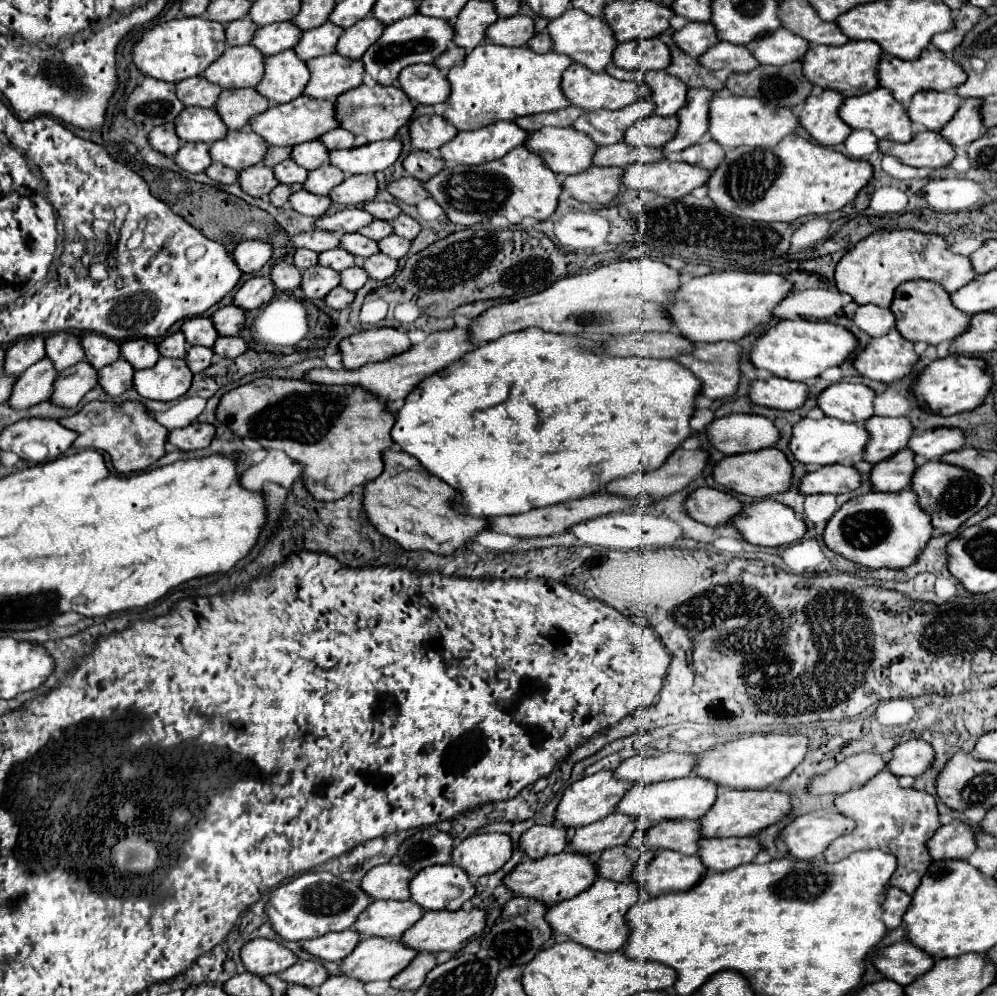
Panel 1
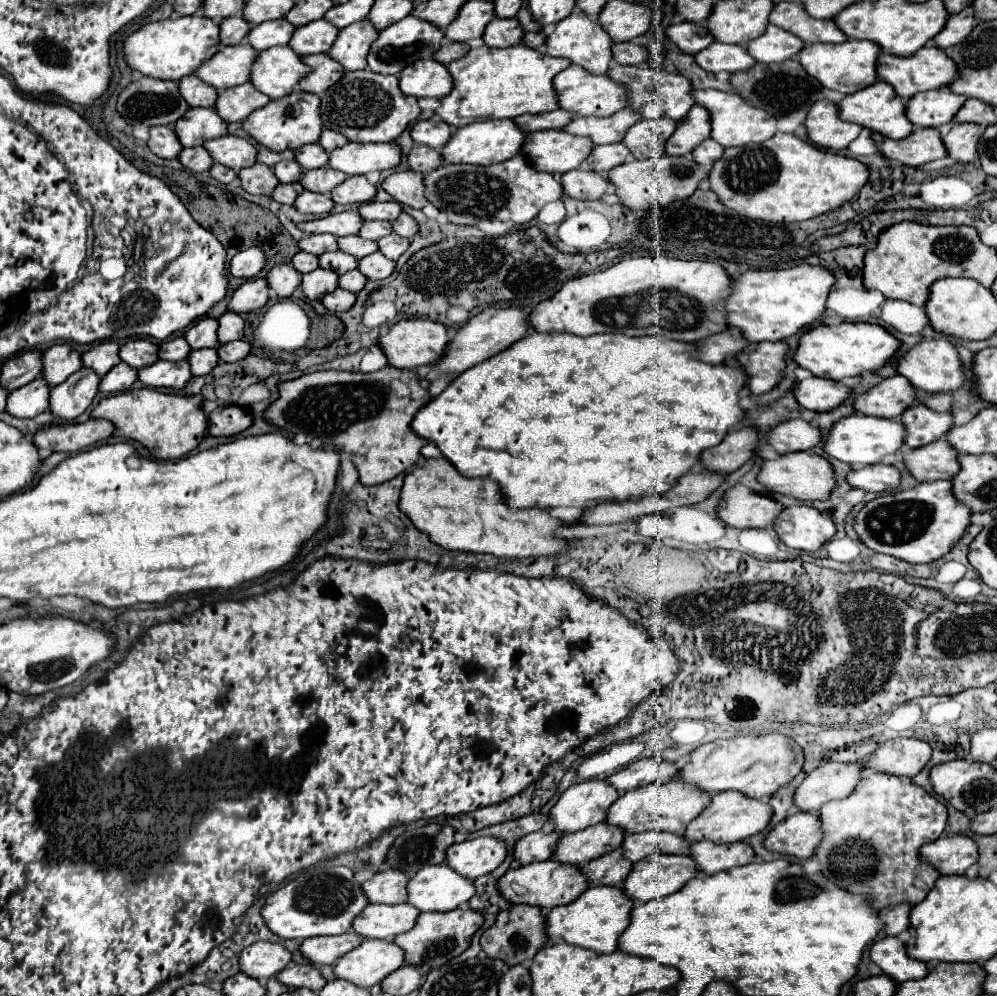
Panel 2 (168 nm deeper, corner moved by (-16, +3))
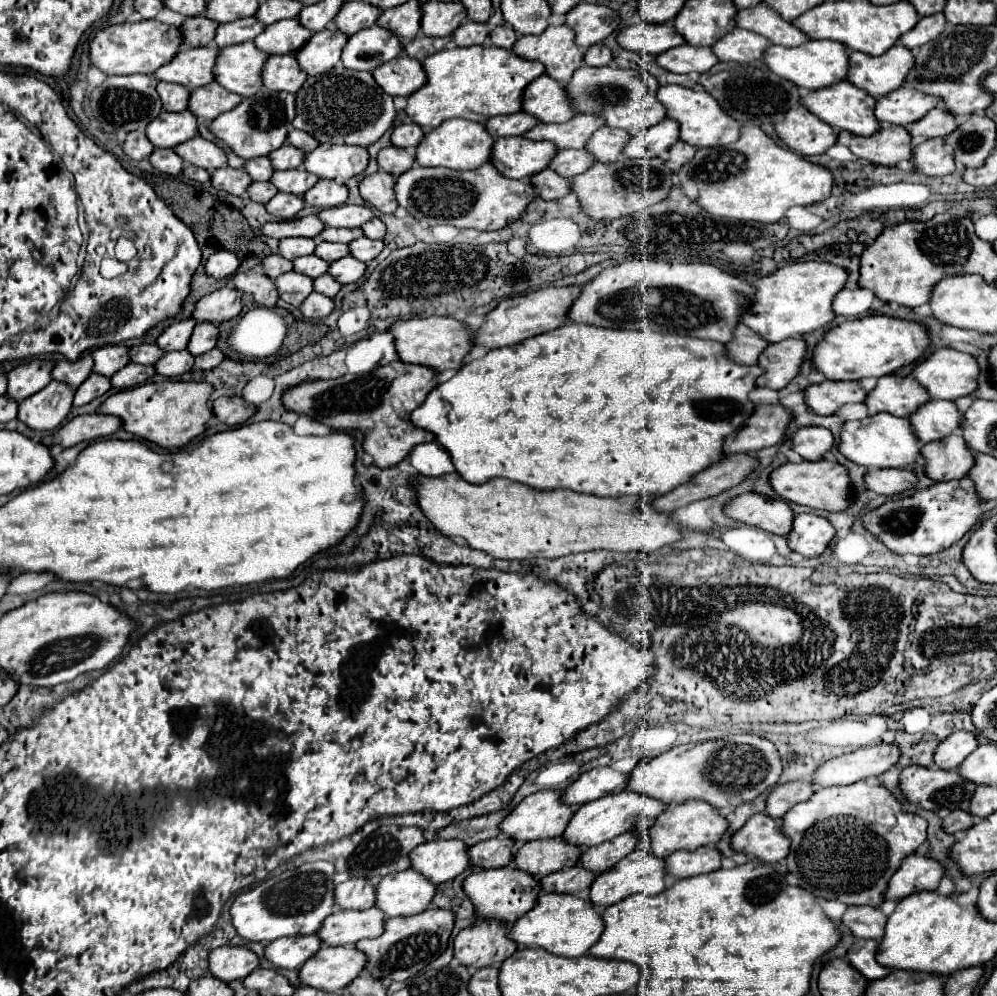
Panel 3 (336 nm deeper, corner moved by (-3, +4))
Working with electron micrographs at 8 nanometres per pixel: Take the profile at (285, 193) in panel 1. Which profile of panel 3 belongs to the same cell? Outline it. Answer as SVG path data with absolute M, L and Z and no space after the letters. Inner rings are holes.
M267 181L267 183L251 183L249 189L247 189L247 195L251 197L251 201L263 203L263 205L265 205L275 193L277 193L277 187L271 185L269 181Z

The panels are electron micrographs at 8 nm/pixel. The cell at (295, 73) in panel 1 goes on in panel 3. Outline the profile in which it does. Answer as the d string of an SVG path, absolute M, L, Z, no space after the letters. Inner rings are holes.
M253 41L223 47L215 59L215 81L241 97L251 97L263 87L261 69L267 57Z

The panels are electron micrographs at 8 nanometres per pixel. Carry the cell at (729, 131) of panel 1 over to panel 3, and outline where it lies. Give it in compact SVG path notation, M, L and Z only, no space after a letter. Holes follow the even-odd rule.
M663 85L657 91L659 103L667 109L667 117L679 123L679 141L689 143L697 149L701 147L719 147L739 139L741 123L723 113L719 103L705 89L687 89L681 85Z

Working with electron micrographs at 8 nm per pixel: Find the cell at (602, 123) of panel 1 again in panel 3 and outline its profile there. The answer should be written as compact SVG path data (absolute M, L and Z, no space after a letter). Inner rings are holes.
M575 115L565 123L539 123L529 129L523 137L531 141L551 141L559 149L583 149L587 139L603 127L603 119L595 115Z

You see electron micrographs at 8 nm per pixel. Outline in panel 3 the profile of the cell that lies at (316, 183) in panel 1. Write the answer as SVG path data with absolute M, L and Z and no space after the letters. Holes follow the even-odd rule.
M291 169L291 171L275 171L269 179L275 183L275 187L283 193L293 193L293 195L303 195L307 189L311 189L319 179L305 169Z

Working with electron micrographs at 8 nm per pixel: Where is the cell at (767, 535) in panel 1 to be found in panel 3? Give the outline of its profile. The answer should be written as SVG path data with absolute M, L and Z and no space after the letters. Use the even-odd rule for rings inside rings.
M801 513L795 517L793 529L787 537L789 547L803 557L819 557L833 539L835 529L833 525L819 515Z

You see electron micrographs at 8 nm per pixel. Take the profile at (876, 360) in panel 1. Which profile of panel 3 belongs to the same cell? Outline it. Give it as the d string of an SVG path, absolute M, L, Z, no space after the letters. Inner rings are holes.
M937 349L913 369L913 377L929 391L931 399L955 401L977 389L979 365L967 353Z

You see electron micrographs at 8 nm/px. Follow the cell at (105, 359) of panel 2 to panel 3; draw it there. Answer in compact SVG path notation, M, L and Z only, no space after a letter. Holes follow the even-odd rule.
M81 355L79 361L73 361L73 363L63 359L55 363L55 367L51 369L51 379L79 387L91 375L91 367L93 367L93 359L89 355Z

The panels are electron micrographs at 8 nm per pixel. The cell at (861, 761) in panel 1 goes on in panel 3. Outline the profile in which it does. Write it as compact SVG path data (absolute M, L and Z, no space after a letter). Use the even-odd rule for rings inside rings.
M791 781L785 785L777 785L765 805L765 813L775 820L780 820L793 805L807 801L807 797L813 795L813 785L809 781Z

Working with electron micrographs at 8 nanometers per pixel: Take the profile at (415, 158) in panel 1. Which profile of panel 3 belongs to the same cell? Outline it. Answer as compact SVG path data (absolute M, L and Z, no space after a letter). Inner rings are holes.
M385 147L377 153L377 165L379 169L391 173L393 177L399 177L403 175L407 169L411 169L415 163L413 155L405 149L399 149L399 147Z

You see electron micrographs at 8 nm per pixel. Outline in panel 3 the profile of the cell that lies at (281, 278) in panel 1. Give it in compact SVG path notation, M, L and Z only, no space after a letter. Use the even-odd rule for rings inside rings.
M235 273L231 279L231 285L241 293L249 293L255 299L255 303L265 305L265 307L275 307L279 299L273 279L269 279L263 273L251 273L251 275Z

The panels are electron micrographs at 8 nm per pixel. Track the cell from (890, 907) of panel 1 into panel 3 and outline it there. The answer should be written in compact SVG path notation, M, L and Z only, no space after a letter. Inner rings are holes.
M863 905L863 907L849 907L843 913L841 921L853 933L853 937L879 941L883 937L887 915L875 907Z

